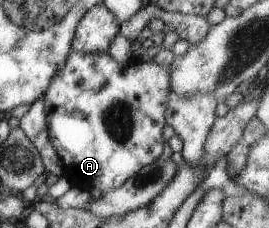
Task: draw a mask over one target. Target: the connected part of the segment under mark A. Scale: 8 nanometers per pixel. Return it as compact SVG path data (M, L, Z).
M70 50L65 62L43 93L48 139L62 162L62 175L71 187L105 192L124 183L141 167L162 153L162 127L168 105L169 68L150 61L130 59L117 63L108 52L82 53Z

